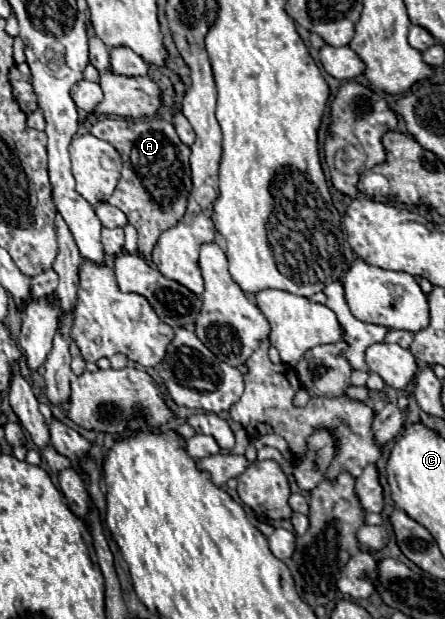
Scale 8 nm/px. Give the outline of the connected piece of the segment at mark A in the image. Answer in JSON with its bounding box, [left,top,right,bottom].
[90,117,192,259]

